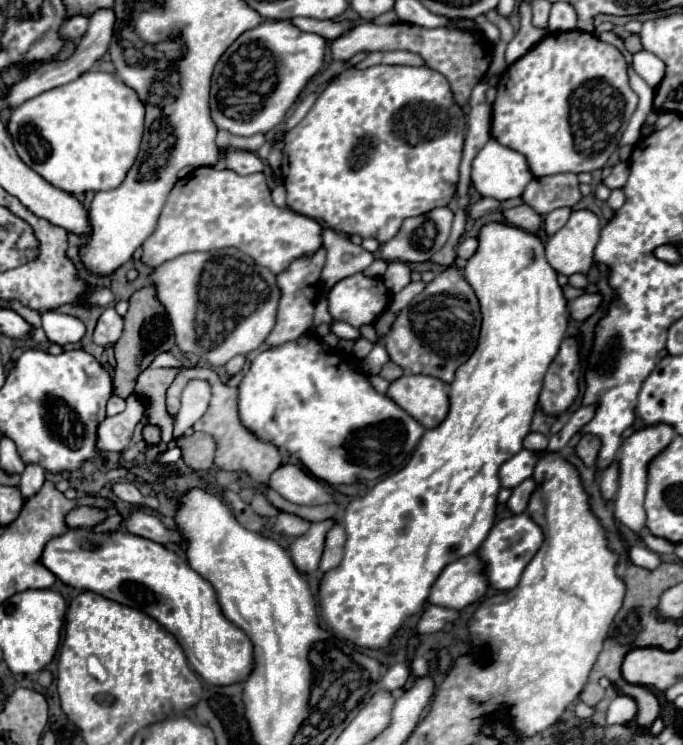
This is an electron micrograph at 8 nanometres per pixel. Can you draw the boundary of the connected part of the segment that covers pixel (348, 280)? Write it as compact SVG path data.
M363 273L341 279L327 295L329 313L335 321L345 321L353 327L371 325L389 303L389 291L381 279L365 277Z

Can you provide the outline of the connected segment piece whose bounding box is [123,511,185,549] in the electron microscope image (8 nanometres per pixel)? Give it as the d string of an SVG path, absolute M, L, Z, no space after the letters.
M145 511L131 513L131 517L123 521L123 529L127 529L133 535L157 541L157 543L177 543L181 545L181 549L185 549L185 543L175 529L167 529L155 515L145 513Z

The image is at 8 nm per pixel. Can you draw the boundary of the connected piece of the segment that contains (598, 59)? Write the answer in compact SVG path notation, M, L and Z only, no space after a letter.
M565 31L565 33L551 33L545 35L533 49L529 49L523 57L519 57L513 65L509 65L503 73L501 79L497 83L497 99L493 103L493 123L491 123L491 135L495 141L499 141L501 145L521 153L527 159L529 171L533 173L533 177L547 177L547 175L557 175L557 173L583 173L583 171L595 171L595 169L603 169L607 159L615 153L615 149L619 147L621 135L633 115L637 107L637 95L631 91L629 87L629 79L627 79L627 61L623 59L621 51L617 51L617 47L603 43L599 37L595 37L593 33L583 33L583 31Z

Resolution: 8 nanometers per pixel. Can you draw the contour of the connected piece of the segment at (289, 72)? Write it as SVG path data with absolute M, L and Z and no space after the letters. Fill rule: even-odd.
M265 19L241 33L215 65L211 81L211 117L219 129L251 137L277 127L307 81L323 67L325 37L305 33L291 19Z

